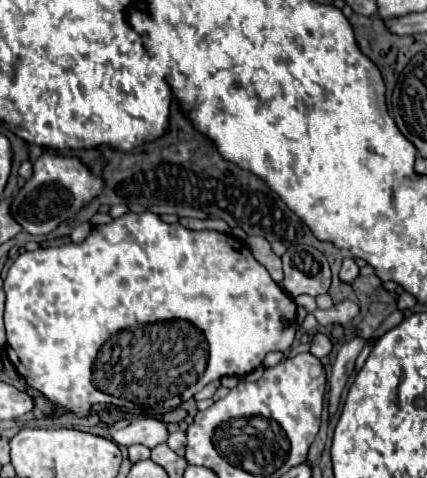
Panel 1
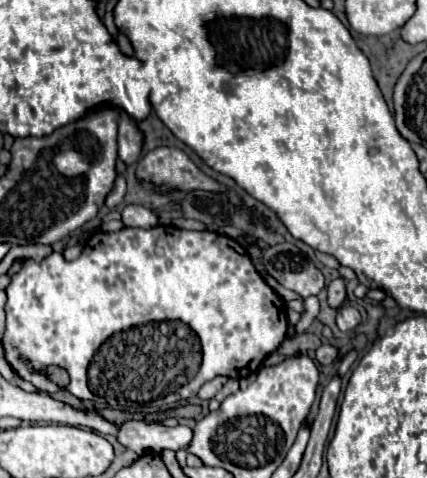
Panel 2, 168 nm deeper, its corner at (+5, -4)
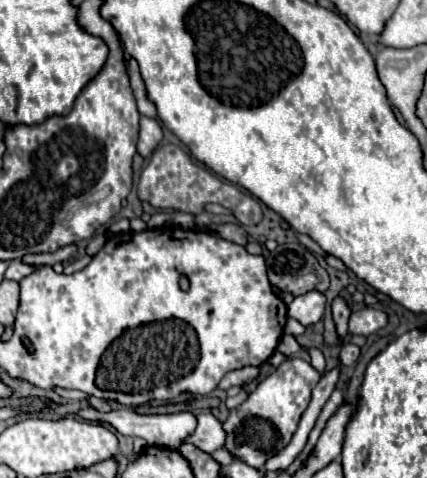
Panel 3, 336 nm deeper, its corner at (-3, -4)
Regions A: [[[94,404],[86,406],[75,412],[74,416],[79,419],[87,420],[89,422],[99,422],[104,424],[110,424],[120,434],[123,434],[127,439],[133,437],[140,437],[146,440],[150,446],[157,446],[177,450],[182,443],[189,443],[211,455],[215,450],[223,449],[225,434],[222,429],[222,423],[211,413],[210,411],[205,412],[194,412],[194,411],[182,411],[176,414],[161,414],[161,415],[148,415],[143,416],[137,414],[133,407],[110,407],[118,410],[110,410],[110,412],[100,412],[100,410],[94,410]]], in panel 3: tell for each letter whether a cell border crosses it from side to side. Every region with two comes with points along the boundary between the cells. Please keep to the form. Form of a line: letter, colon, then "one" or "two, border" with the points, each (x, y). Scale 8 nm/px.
A: two, border (196, 412), (195, 428), (184, 442)

